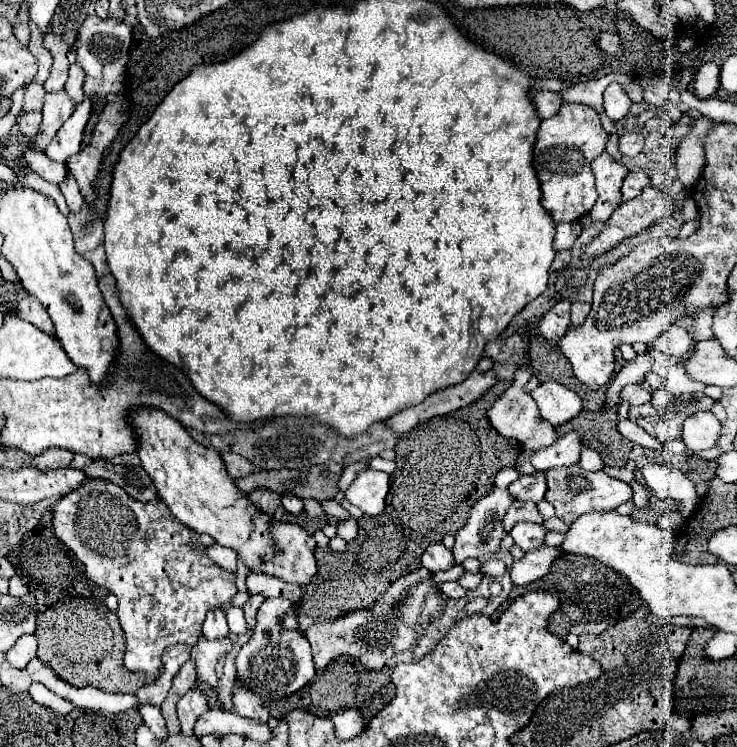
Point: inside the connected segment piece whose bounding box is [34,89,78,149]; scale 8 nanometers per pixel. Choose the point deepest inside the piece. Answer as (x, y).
(57, 108)

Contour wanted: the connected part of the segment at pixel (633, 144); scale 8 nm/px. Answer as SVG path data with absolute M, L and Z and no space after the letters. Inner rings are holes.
M624 133L620 137L620 153L622 155L634 157L642 151L642 147L644 147L644 137L640 133Z

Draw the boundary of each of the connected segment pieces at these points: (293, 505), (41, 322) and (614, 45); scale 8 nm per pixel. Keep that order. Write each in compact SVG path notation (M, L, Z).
M284 495L284 497L282 497L282 505L284 505L284 509L286 509L288 513L292 513L292 515L300 515L300 513L304 511L304 503L302 503L296 495Z
M32 295L24 297L24 299L18 303L16 315L18 315L20 319L24 319L24 321L36 325L40 331L48 333L50 337L54 337L54 323L52 323L52 319L48 317L46 309L44 309Z
M602 33L602 35L598 35L598 47L608 55L616 55L620 51L620 39L618 39L618 35Z

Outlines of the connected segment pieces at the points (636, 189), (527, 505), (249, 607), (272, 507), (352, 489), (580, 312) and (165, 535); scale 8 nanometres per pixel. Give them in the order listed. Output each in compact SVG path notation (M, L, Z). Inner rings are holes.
M630 171L628 177L624 179L624 185L622 185L622 195L624 195L622 199L628 201L628 199L636 197L648 185L650 185L650 179L648 179L648 175L644 171Z
M516 501L516 505L512 505L508 509L508 515L506 515L506 521L504 521L504 531L508 533L516 523L522 523L522 521L544 523L544 519L538 513L534 503L530 503L530 501Z
M250 595L250 599L244 603L244 613L246 613L246 621L248 621L248 627L254 627L256 625L256 611L258 607L266 601L264 595Z
M254 491L248 495L248 499L252 501L252 505L256 505L256 509L260 509L266 517L270 517L270 521L276 521L274 519L274 511L280 507L280 495L272 493L272 491Z
M360 471L356 481L346 489L344 497L360 507L364 515L380 515L386 507L386 495L390 489L390 475L382 471Z
M572 301L572 323L578 325L584 321L584 317L590 311L590 303L580 303L580 301Z
M84 479L78 489L70 491L54 505L52 513L52 527L56 531L56 537L66 547L72 547L74 557L84 567L86 579L94 581L94 585L104 587L118 597L116 615L126 635L124 667L128 671L142 671L146 675L158 677L162 669L164 649L174 643L196 645L198 637L202 635L200 629L206 613L228 603L238 591L236 573L222 569L204 553L192 549L192 543L212 545L214 539L196 533L186 525L180 525L180 521L172 517L172 511L160 499L140 503L110 481Z

